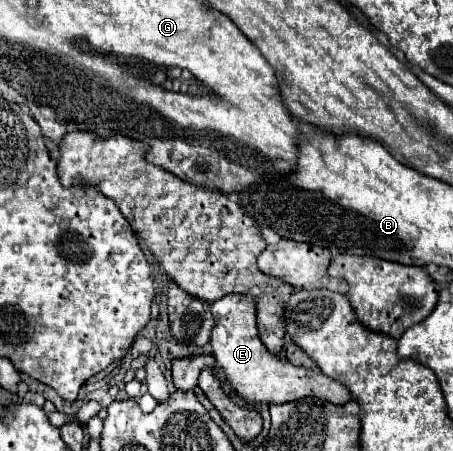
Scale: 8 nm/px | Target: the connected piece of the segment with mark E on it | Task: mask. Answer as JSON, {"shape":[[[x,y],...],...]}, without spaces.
{"shape":[[[228,294],[222,296],[212,304],[214,314],[214,328],[210,336],[212,356],[216,358],[218,366],[226,374],[226,380],[230,382],[230,388],[234,394],[244,398],[250,404],[286,404],[300,398],[320,398],[328,400],[332,404],[346,404],[352,396],[346,386],[340,382],[328,378],[318,368],[298,368],[292,366],[288,360],[280,360],[278,356],[270,354],[266,346],[260,342],[258,330],[256,330],[256,310],[254,302],[240,294]]]}

